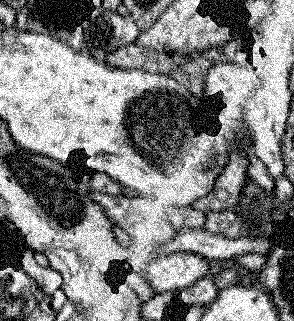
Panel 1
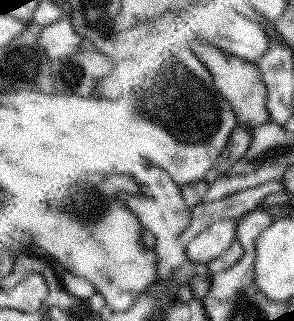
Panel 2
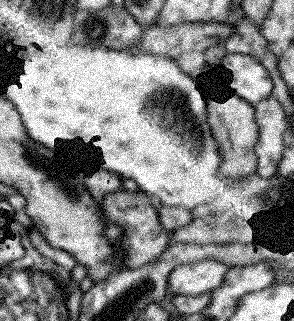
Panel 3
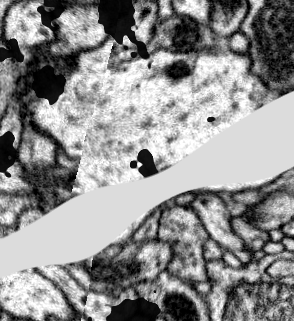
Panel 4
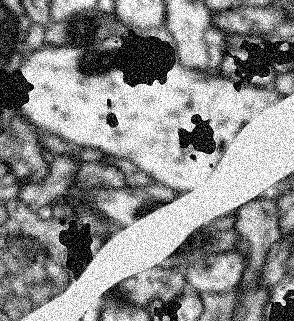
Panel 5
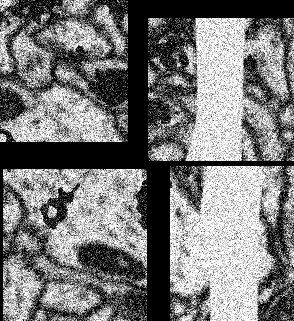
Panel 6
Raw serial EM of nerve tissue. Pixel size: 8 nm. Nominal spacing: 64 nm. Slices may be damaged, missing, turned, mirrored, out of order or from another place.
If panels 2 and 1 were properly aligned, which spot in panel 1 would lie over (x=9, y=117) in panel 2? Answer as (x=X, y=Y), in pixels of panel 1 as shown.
(x=30, y=66)

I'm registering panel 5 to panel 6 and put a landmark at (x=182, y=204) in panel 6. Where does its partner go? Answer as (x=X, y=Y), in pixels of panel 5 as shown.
(x=79, y=132)

